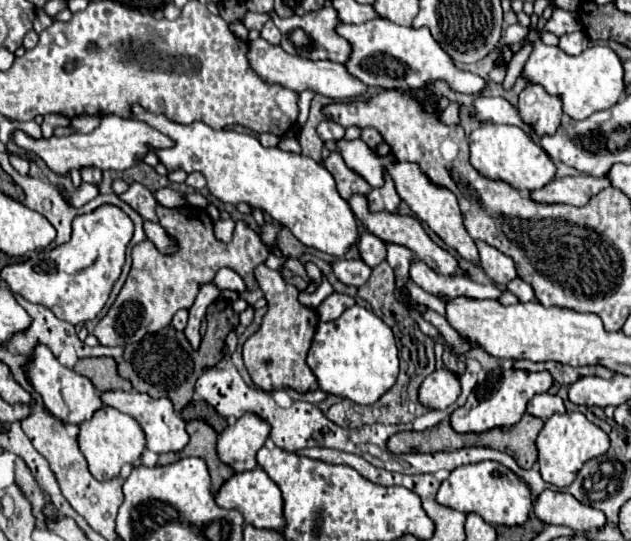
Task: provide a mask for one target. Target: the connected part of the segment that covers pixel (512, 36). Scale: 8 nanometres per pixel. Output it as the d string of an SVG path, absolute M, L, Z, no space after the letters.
M519 23L517 25L511 25L511 27L505 29L505 43L519 43L527 35L529 35L529 29L527 27L521 27Z

